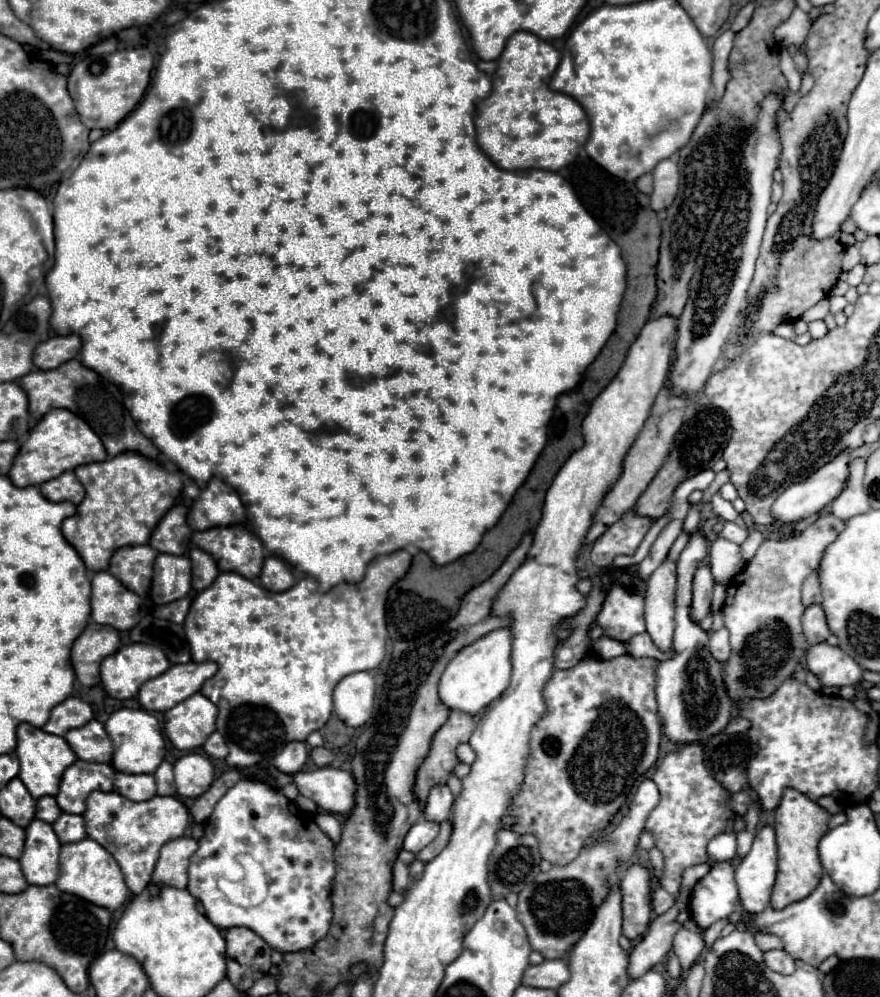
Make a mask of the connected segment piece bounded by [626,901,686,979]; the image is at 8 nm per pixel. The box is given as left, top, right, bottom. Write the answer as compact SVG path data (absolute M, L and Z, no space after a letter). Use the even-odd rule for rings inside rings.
M676 901L670 911L658 915L650 923L644 937L632 947L632 951L628 953L626 967L628 979L638 979L658 963L666 961L666 955L672 949L672 939L676 931L682 927L680 923L676 923L676 915L680 909L686 909L686 901Z

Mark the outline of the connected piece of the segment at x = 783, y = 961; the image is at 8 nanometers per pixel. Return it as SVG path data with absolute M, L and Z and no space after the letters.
M782 949L780 951L766 951L766 965L770 969L774 969L776 973L782 973L782 975L790 975L796 969L794 959Z

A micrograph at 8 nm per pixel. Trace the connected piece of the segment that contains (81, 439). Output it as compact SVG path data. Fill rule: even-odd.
M50 409L30 431L28 439L20 445L20 451L14 457L8 477L16 487L40 485L62 475L62 471L74 471L74 467L78 465L102 459L106 459L106 449L84 419L80 419L68 409Z

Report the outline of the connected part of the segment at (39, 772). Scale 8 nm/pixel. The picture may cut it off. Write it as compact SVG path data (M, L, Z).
M22 723L18 727L16 739L18 739L16 755L18 755L18 761L20 761L18 777L22 779L22 783L30 791L30 795L34 795L34 799L44 797L44 795L52 795L54 797L58 793L62 773L66 771L66 767L70 767L76 761L74 751L70 749L70 745L66 743L64 737L50 735L50 733L42 731L42 729L38 729L38 727L28 725L28 723Z

